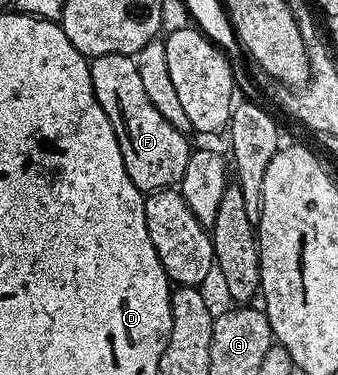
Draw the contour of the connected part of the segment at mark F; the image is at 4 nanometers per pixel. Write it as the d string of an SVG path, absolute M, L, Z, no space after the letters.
M119 53L100 55L90 61L90 74L92 91L100 107L104 107L104 115L108 115L112 131L116 131L120 155L124 155L124 167L128 167L132 183L143 191L177 186L184 175L184 167L188 167L192 144L183 130L172 127L172 123L168 123L168 119L156 111L144 91L134 57Z

